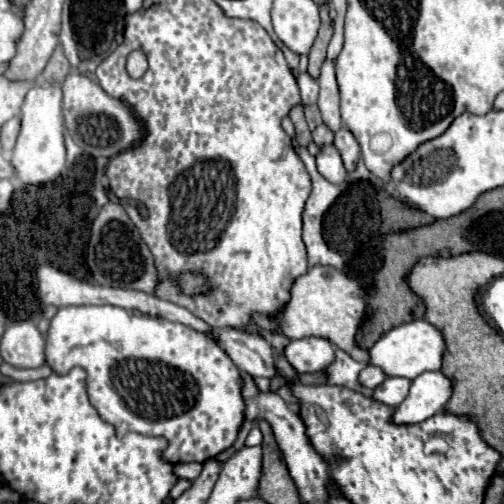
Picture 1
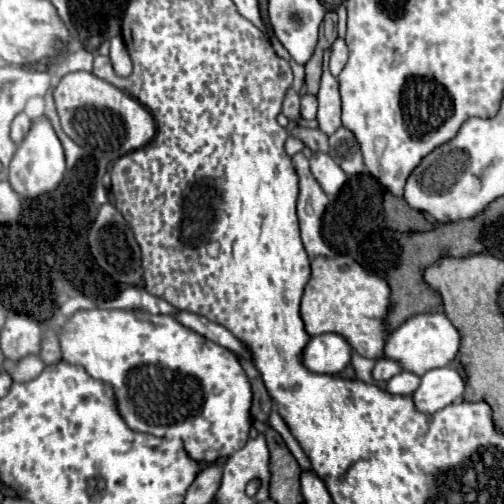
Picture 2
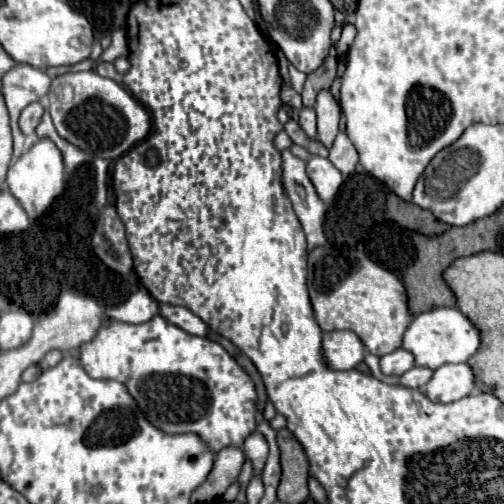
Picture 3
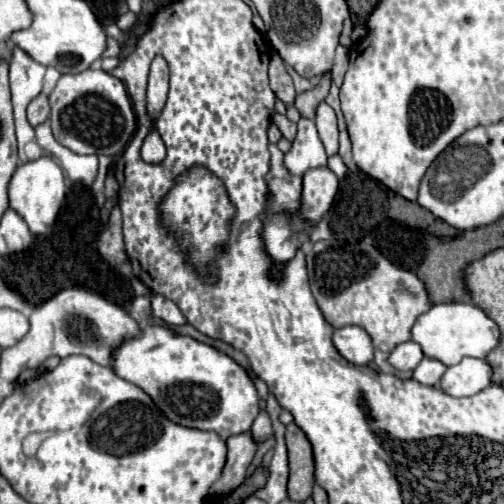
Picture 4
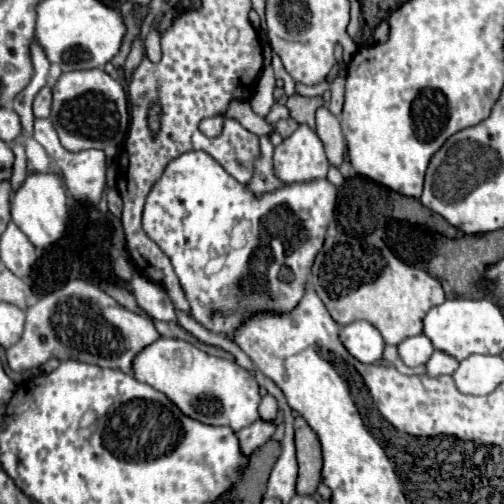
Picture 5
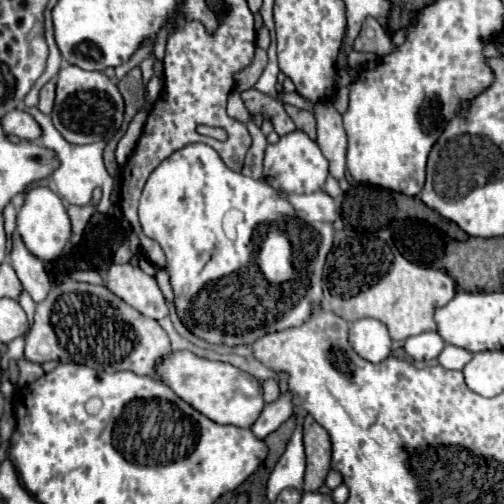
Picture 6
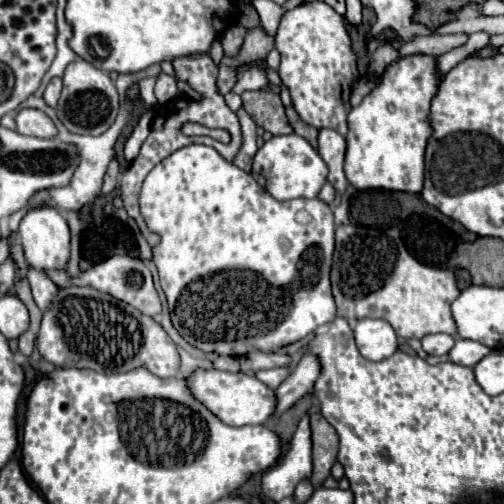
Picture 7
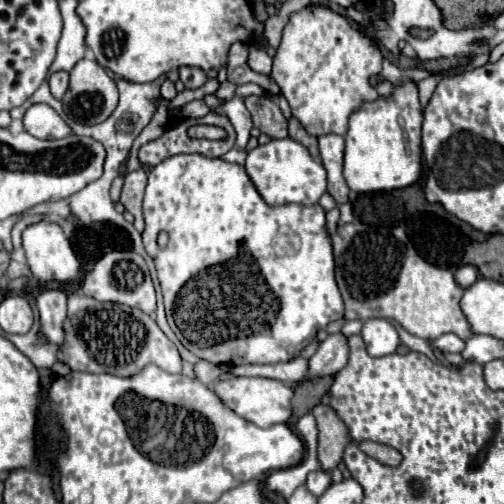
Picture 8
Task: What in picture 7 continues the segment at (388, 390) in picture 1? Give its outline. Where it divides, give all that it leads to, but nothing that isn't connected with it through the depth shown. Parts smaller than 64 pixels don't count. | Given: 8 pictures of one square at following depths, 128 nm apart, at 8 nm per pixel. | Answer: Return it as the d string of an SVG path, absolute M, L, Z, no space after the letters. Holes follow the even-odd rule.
M456 338L456 344L450 350L448 358L454 364L476 366L484 356L488 356L488 352L492 352L492 348L488 348L484 344L476 344L476 340L460 340L460 338Z

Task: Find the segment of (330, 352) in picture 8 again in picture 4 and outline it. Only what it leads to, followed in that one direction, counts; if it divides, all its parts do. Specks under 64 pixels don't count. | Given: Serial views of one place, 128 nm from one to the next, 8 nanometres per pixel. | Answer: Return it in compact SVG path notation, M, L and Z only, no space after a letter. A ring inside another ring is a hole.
M250 430L242 432L240 436L230 436L228 438L228 460L226 460L222 478L216 484L212 484L210 494L220 496L220 494L230 494L232 490L236 490L244 482L246 470L258 448L260 448L260 442L252 438Z

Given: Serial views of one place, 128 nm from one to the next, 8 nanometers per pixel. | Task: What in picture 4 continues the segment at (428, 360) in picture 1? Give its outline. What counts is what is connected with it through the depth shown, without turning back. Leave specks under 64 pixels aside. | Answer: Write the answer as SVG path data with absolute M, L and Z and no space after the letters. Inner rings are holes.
M450 302L450 304L434 304L428 312L424 312L414 328L412 340L418 342L428 358L436 358L446 366L458 364L464 356L486 358L490 350L500 344L500 328L498 324L476 304Z

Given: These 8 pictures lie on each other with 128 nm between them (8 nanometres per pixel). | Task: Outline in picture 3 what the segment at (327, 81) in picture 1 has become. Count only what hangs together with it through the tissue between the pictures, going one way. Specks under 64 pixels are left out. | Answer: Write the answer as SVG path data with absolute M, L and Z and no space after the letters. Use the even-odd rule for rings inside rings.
M322 90L316 100L316 116L318 116L318 140L330 148L339 132L340 108L328 90Z

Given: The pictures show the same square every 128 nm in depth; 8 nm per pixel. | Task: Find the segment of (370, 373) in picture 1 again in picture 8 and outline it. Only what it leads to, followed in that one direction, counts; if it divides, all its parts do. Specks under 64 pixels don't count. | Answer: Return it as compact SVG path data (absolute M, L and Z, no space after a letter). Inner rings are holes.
M444 334L432 342L440 352L462 352L464 350L464 340L458 338L456 334Z

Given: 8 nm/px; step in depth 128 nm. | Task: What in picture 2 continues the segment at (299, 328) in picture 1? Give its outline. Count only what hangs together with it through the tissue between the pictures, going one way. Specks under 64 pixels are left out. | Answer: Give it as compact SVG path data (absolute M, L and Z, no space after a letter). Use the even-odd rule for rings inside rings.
M316 256L312 260L312 276L302 296L302 320L310 336L336 332L364 358L382 358L384 344L390 336L386 326L390 304L390 286L384 278L368 272L350 256Z

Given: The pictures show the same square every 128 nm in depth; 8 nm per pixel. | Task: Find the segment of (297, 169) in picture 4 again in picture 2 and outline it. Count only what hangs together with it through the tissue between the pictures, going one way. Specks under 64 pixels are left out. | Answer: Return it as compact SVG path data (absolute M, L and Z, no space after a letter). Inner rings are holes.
M304 94L304 96L302 96L302 106L300 106L300 116L302 116L304 120L314 120L314 118L316 118L316 108L318 108L316 96Z

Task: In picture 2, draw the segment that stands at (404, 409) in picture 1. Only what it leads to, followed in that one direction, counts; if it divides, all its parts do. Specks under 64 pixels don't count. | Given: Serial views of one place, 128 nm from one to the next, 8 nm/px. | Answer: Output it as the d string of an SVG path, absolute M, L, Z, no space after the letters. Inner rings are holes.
M454 366L434 368L422 376L420 388L414 392L414 402L420 412L432 414L448 404L462 400L464 394L464 378Z

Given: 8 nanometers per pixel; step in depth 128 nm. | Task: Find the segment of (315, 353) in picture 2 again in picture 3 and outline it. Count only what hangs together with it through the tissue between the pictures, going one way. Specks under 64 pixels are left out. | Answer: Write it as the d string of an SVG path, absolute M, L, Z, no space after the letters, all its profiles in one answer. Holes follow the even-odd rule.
M348 330L324 332L322 348L326 364L336 370L352 370L364 360L362 340Z

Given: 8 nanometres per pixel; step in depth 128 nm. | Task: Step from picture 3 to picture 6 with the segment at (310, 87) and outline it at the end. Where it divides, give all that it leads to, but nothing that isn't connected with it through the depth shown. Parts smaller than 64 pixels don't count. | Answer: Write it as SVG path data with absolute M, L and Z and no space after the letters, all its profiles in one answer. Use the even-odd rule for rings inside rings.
M284 104L284 108L286 108L286 114L292 118L292 122L296 124L296 128L306 132L314 140L316 138L316 118L314 118L314 114L310 110L300 110L300 108L294 108L290 104Z

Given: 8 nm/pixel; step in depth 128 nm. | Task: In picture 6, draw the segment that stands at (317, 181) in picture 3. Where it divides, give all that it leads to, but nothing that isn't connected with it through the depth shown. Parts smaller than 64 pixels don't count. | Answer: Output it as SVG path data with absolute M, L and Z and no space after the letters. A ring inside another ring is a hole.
M188 144L182 150L176 150L172 156L168 156L164 162L160 162L160 166L156 166L154 172L150 174L142 190L142 198L140 198L140 224L142 224L144 234L156 240L164 250L164 256L166 256L164 270L170 276L170 286L174 292L174 306L176 306L178 318L194 336L206 340L208 344L224 344L224 346L250 346L260 336L266 336L268 332L296 328L312 316L314 308L322 304L322 274L324 274L326 256L334 242L332 224L336 216L338 216L336 204L326 192L318 190L312 194L282 194L262 180L254 180L240 172L230 170L222 162L222 158L216 154L216 150L206 144Z

